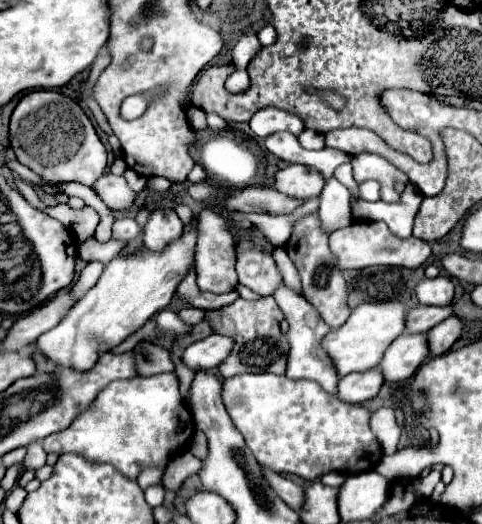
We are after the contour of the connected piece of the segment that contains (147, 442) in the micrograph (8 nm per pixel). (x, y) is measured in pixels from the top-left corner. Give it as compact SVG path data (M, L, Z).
M171 374L115 380L101 390L99 400L83 412L67 430L43 440L45 452L79 454L89 462L111 464L125 478L137 480L145 468L165 470L169 458L179 454L195 434L193 418L179 392L179 380Z

